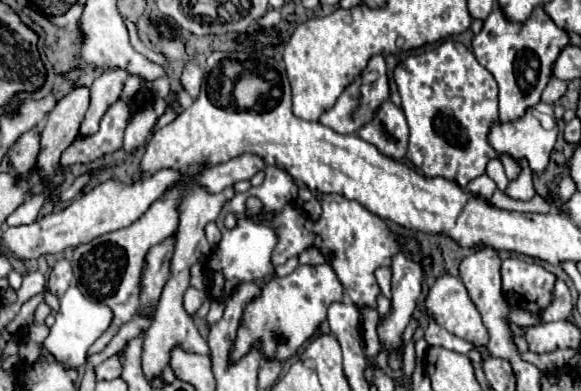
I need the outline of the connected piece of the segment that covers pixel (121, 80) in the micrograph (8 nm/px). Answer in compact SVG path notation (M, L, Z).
M121 68L103 72L101 76L95 78L95 82L91 84L91 106L85 114L85 120L81 122L81 134L83 136L97 132L101 116L107 112L107 108L113 102L119 100L127 78L129 78L129 74Z

